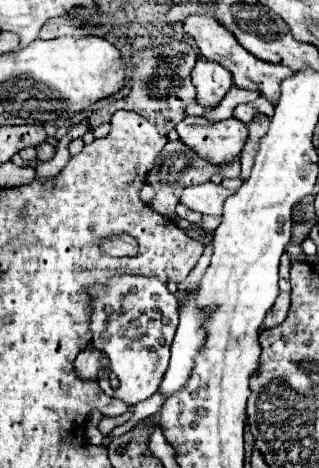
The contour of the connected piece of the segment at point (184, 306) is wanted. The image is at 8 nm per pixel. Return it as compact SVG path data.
M195 293L181 297L179 327L171 345L171 363L159 387L163 391L163 397L177 393L187 383L193 367L193 357L197 355L197 351L205 341L205 335L201 331L201 323L205 315L201 315L201 311L197 309L195 299L197 299Z

